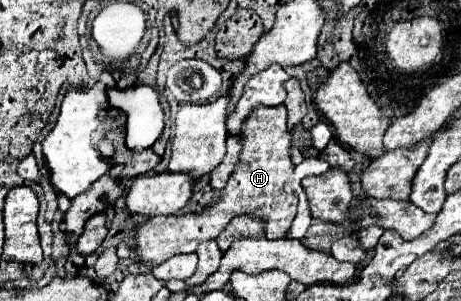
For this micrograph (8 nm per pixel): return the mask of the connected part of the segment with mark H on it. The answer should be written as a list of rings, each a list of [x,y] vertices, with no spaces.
[[[283,105],[277,107],[257,107],[243,123],[243,151],[239,155],[239,165],[231,173],[229,183],[225,185],[221,199],[201,213],[171,215],[171,217],[151,217],[135,227],[135,253],[139,263],[153,267],[171,259],[177,253],[197,251],[197,243],[207,239],[217,239],[217,235],[229,225],[229,221],[239,213],[249,213],[253,217],[265,219],[267,239],[281,239],[287,235],[295,213],[297,213],[297,195],[285,195],[285,183],[293,175],[293,161],[289,155],[291,149],[291,131],[287,129],[287,111]]]

